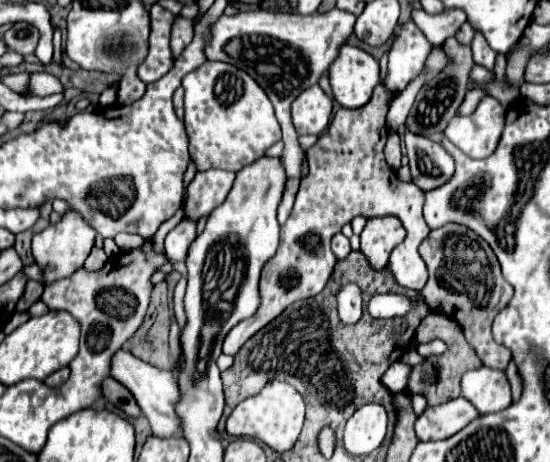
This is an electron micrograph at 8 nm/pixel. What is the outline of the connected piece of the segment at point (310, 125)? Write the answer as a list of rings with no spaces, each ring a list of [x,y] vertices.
[[[318,87],[300,93],[292,103],[292,123],[298,135],[322,135],[332,113],[332,99]]]

